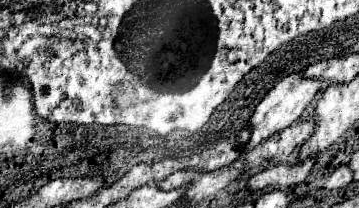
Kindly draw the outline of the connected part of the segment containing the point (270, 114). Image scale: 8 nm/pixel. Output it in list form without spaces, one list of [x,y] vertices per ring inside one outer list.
[[[291,73],[287,77],[283,77],[265,97],[263,101],[257,105],[257,109],[251,115],[251,121],[247,125],[247,129],[251,129],[251,139],[245,145],[245,151],[253,149],[255,145],[259,145],[261,141],[265,141],[267,137],[279,133],[281,129],[289,127],[293,121],[297,121],[301,117],[301,113],[307,109],[307,105],[315,99],[315,95],[321,91],[321,81],[319,79],[309,79],[303,73]]]

